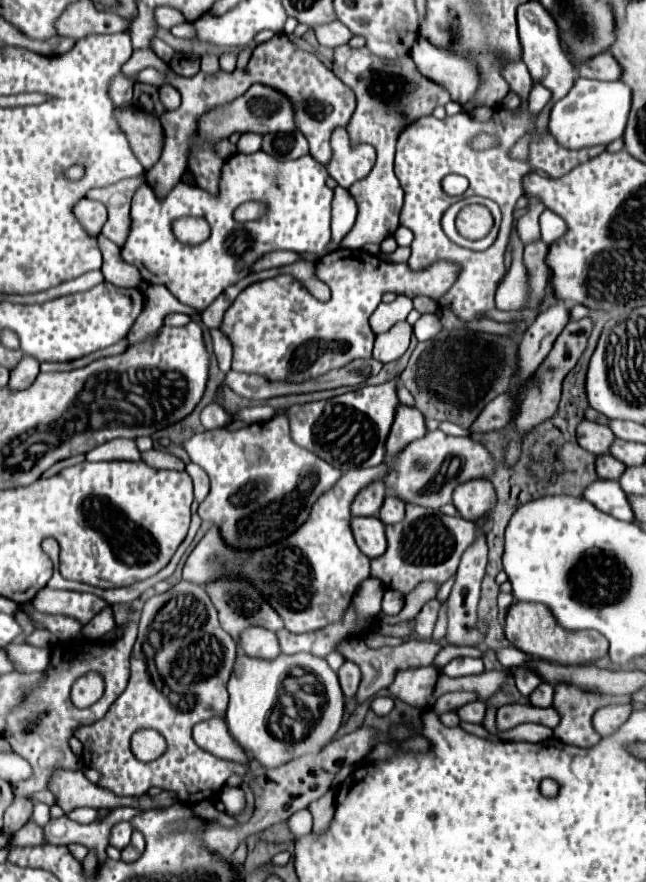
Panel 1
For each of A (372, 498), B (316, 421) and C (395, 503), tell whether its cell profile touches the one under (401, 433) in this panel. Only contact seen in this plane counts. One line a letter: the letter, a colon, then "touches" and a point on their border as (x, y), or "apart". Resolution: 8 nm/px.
A: apart
B: touches (388, 433)
C: apart

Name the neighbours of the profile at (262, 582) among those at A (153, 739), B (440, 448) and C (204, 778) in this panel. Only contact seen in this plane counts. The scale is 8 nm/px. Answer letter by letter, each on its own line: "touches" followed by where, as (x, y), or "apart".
A: apart
B: touches (389, 471)
C: touches (192, 582)

